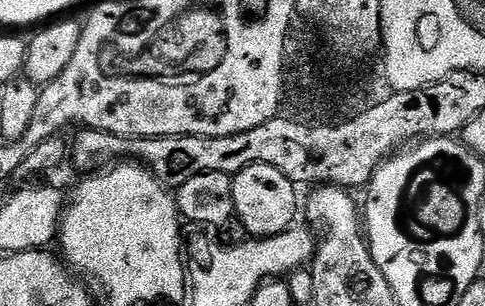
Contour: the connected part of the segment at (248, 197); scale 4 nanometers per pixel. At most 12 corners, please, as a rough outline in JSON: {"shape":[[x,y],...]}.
{"shape":[[272,164],[233,175],[234,217],[251,239],[300,214],[295,183]]}

